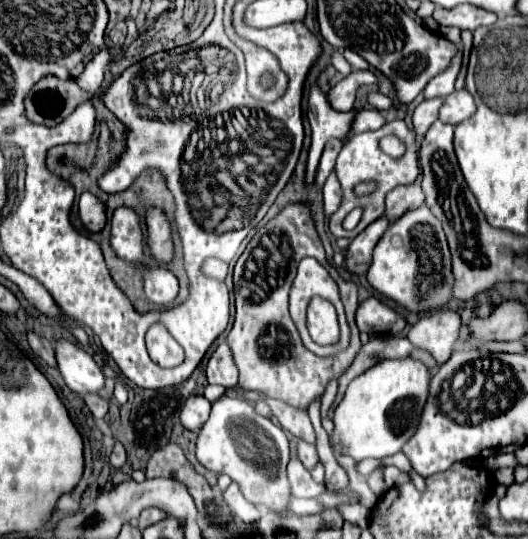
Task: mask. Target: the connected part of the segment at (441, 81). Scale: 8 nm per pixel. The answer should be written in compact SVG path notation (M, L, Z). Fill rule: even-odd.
M459 47L457 53L455 53L455 59L451 61L451 65L441 71L439 75L435 75L427 87L425 87L425 99L429 97L445 97L453 91L453 85L455 85L455 79L459 75L459 69L461 69L461 57L463 57L463 49Z

